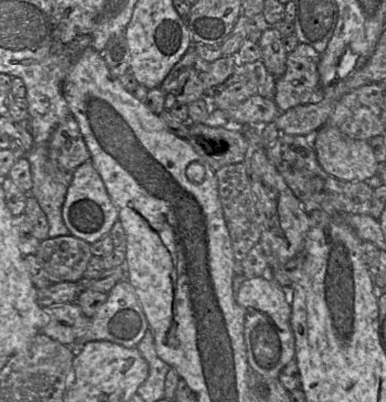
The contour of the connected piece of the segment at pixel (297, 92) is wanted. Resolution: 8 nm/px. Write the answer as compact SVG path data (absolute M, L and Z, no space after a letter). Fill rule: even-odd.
M299 43L287 55L286 71L276 78L273 98L281 113L298 105L317 103L323 99L318 72L320 59L321 54L304 43Z

